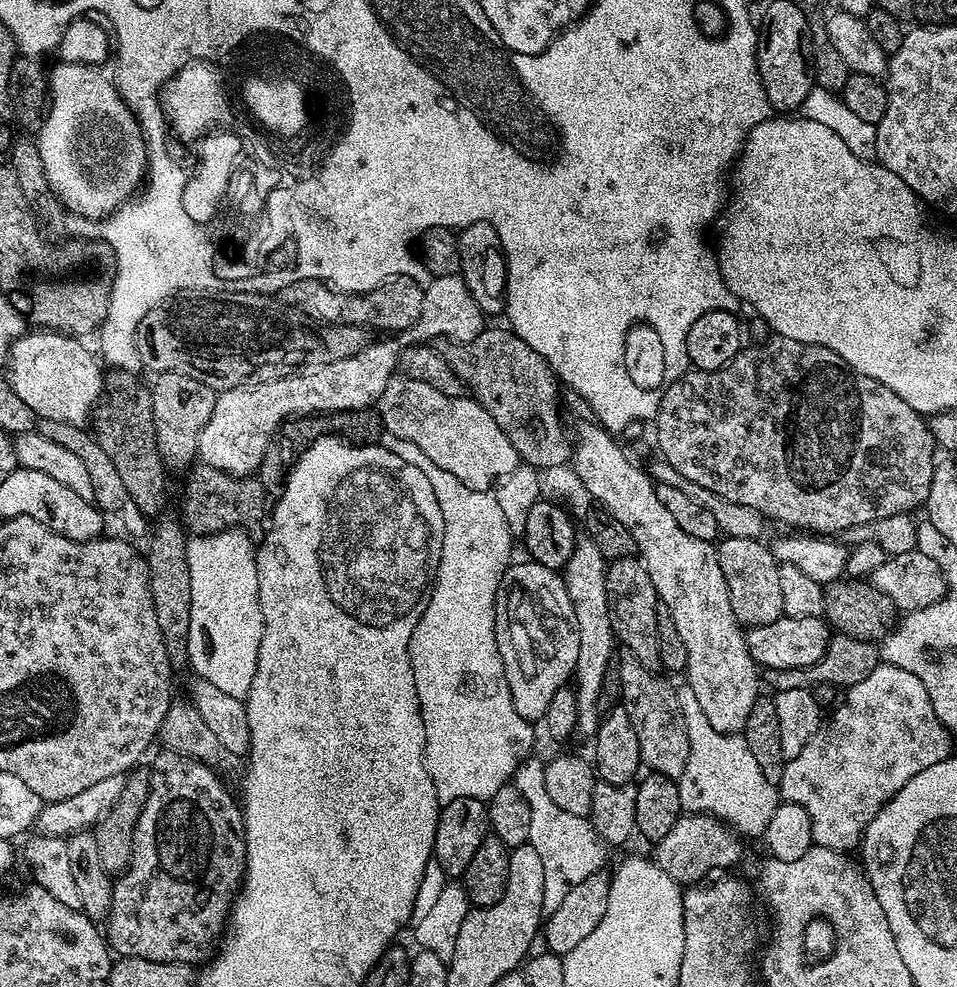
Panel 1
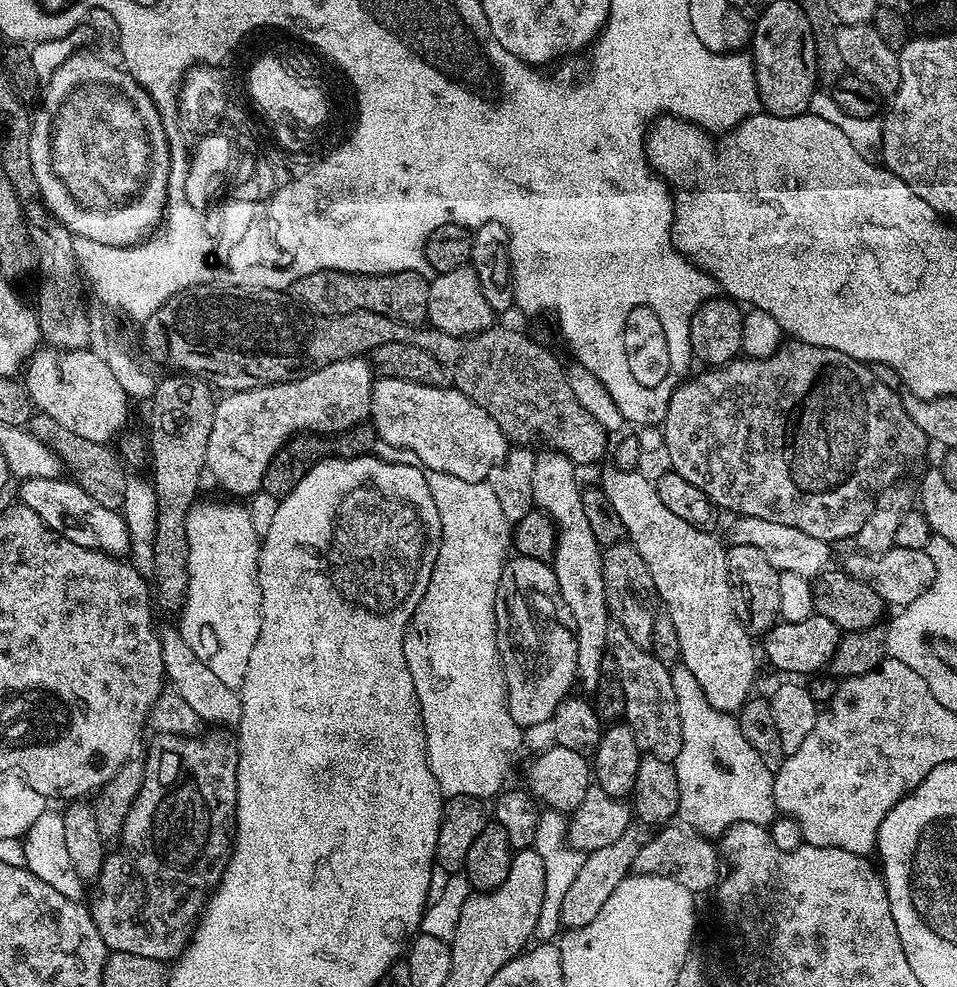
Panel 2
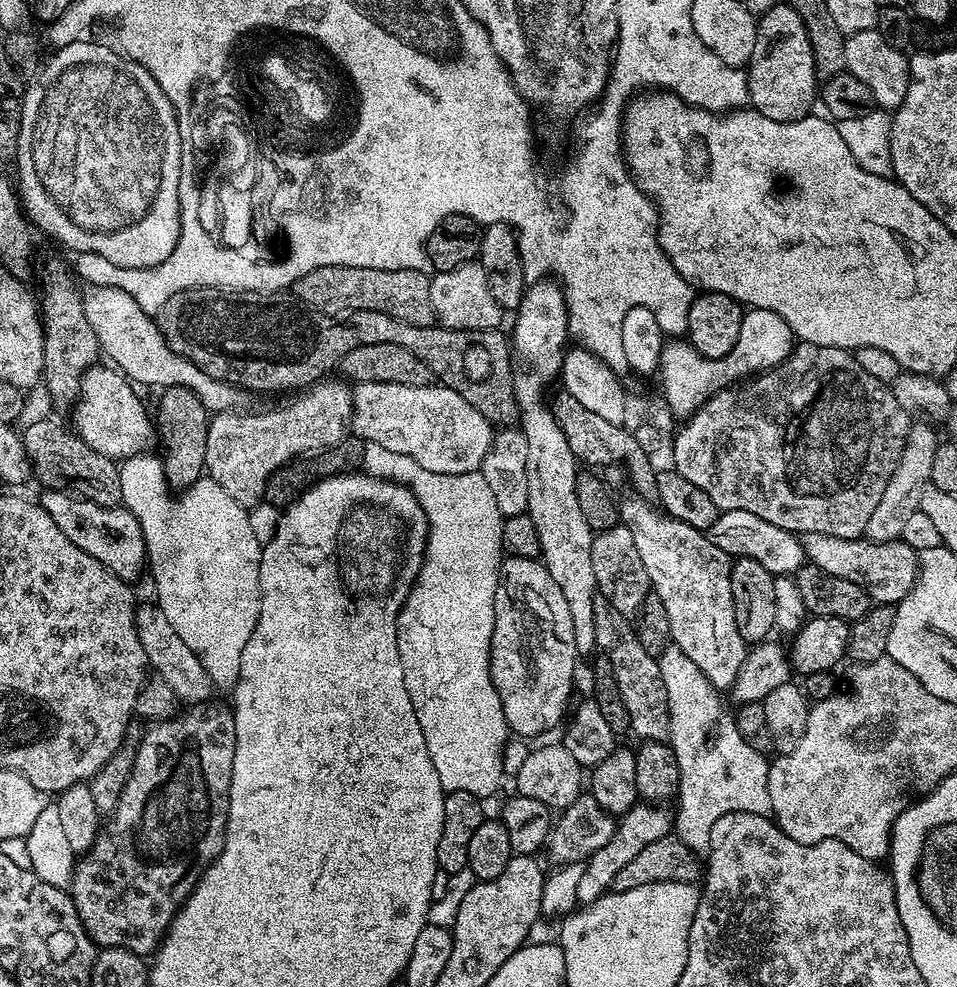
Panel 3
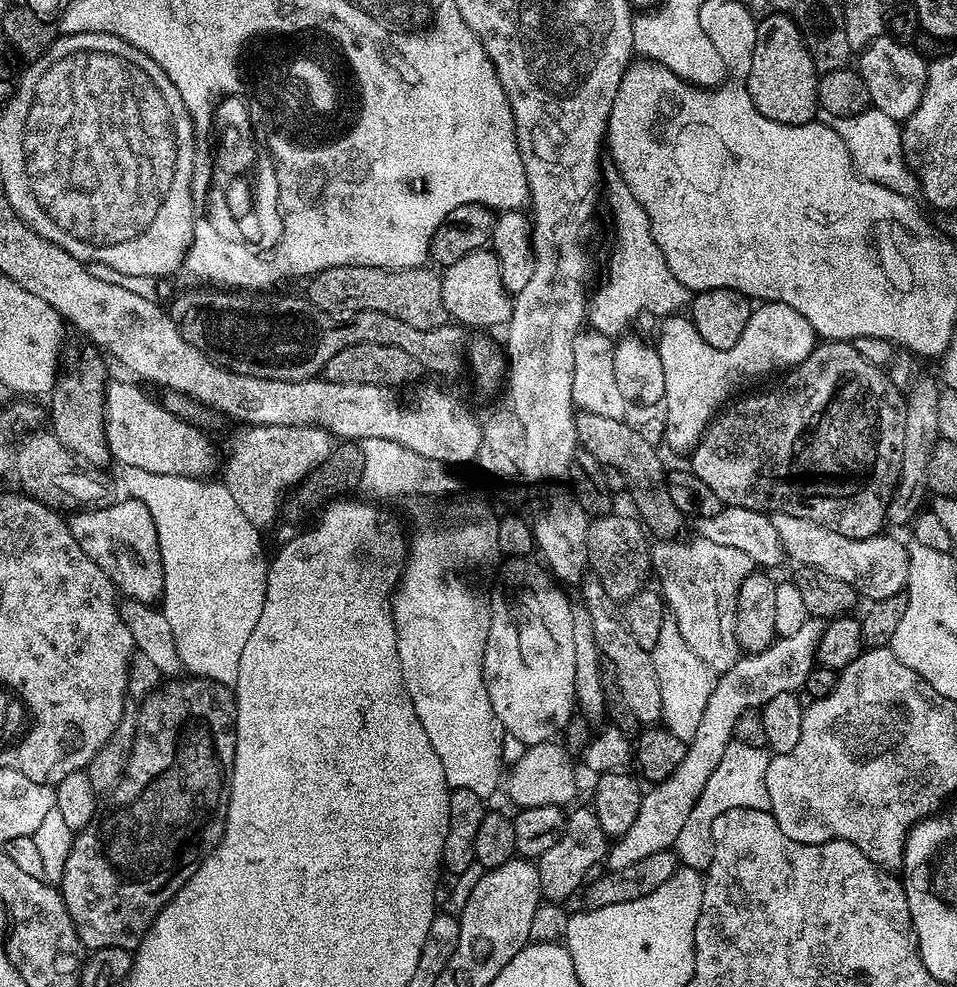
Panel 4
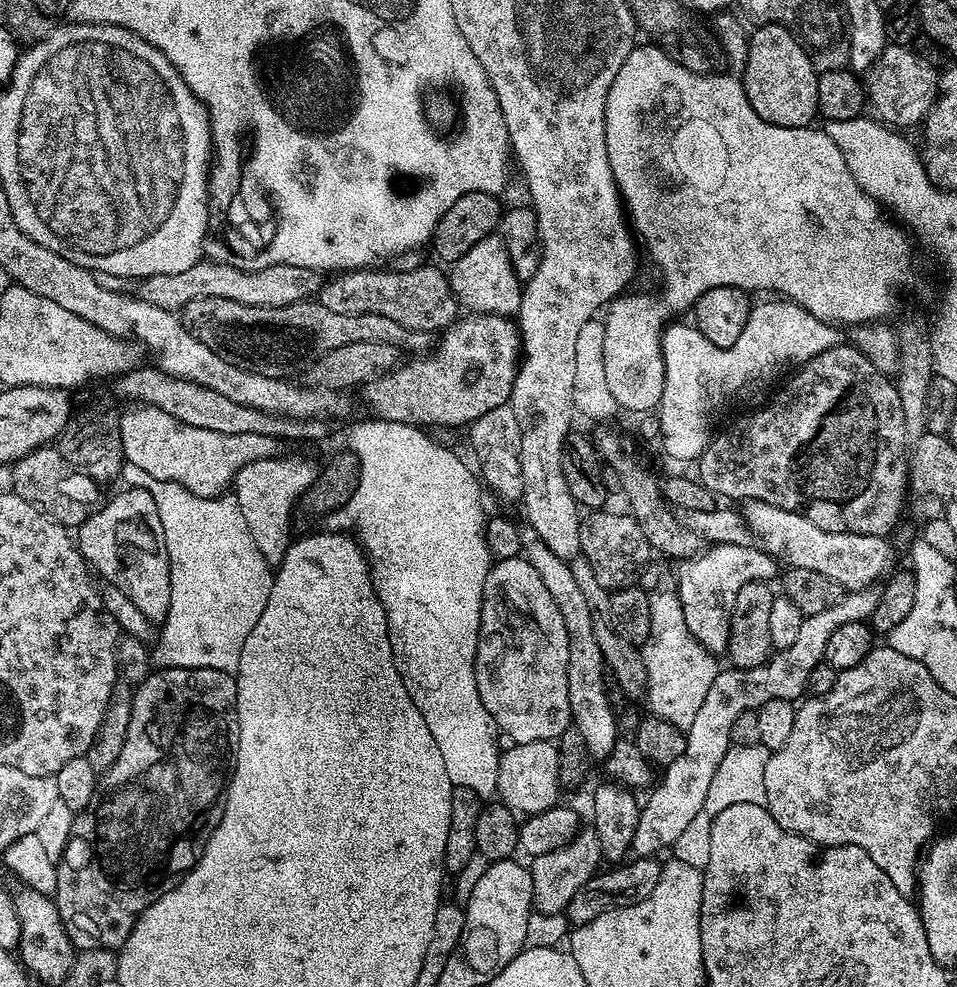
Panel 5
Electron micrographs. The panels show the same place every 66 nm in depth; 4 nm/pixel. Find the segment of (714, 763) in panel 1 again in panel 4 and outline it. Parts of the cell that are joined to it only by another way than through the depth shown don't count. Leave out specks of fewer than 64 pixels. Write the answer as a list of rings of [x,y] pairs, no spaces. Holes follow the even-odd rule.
[[[666,622],[662,626],[651,655],[661,690],[660,720],[663,727],[668,728],[670,734],[674,734],[679,740],[692,740],[694,730],[698,730],[702,710],[706,710],[706,702],[710,702],[714,674],[706,666],[706,662],[702,662],[702,658],[698,658],[698,654],[694,654],[694,650],[686,646],[686,638],[682,638],[682,634],[672,622]],[[764,748],[751,749],[752,772],[724,772],[717,770],[710,774],[686,826],[678,833],[674,845],[676,859],[685,868],[692,868],[701,874],[708,871],[712,861],[712,823],[718,814],[735,808],[764,808],[767,801],[766,770],[770,759]]]

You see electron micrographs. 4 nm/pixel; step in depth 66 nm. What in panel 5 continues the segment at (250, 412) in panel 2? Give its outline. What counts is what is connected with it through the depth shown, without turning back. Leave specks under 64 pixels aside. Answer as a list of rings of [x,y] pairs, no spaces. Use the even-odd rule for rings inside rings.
[[[265,456],[263,460],[255,460],[242,470],[238,470],[234,481],[234,495],[236,505],[242,510],[242,518],[246,518],[246,526],[250,526],[250,534],[254,534],[254,542],[258,542],[258,550],[262,550],[262,558],[266,558],[269,566],[278,566],[286,554],[286,550],[292,545],[294,533],[292,533],[292,508],[299,505],[300,497],[305,490],[316,480],[318,464],[307,460],[304,456]]]

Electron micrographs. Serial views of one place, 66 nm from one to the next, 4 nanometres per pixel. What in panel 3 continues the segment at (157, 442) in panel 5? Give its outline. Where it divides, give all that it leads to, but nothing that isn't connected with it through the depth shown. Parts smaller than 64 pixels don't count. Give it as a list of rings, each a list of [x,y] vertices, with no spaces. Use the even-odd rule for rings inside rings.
[[[93,366],[85,372],[81,382],[79,400],[74,405],[72,420],[76,435],[83,438],[86,446],[98,450],[113,462],[123,462],[132,456],[147,453],[157,439],[153,417],[144,409],[137,389],[123,372],[115,367]]]

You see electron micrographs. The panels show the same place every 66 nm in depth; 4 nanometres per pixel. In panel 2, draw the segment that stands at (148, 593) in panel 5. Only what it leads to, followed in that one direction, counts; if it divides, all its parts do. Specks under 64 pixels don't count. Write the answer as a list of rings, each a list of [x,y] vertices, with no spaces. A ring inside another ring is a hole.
[[[30,478],[23,481],[19,487],[19,503],[24,504],[30,510],[34,510],[34,514],[38,514],[42,518],[42,522],[46,522],[46,526],[50,526],[50,530],[70,538],[70,542],[74,542],[78,546],[86,546],[90,550],[105,552],[107,556],[118,557],[123,557],[125,555],[124,551],[131,546],[132,536],[128,533],[127,522],[120,517],[121,513],[117,509],[102,506],[102,502],[90,498],[90,494],[86,494],[86,490],[82,490],[82,486],[78,486],[75,480],[71,478],[61,478],[59,480],[54,478]]]

